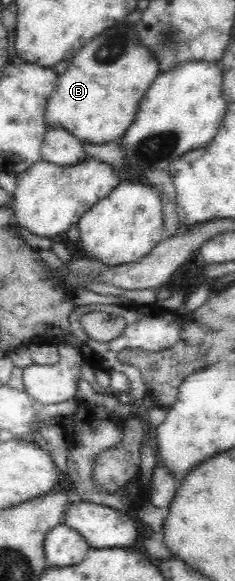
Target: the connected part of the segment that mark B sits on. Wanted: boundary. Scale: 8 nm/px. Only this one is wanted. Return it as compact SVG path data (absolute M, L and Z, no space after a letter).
M121 21L91 38L73 58L67 59L67 69L58 75L56 87L46 104L45 122L48 126L62 126L81 142L113 142L122 138L137 114L143 95L160 73L154 52L141 43L137 31L137 23Z

